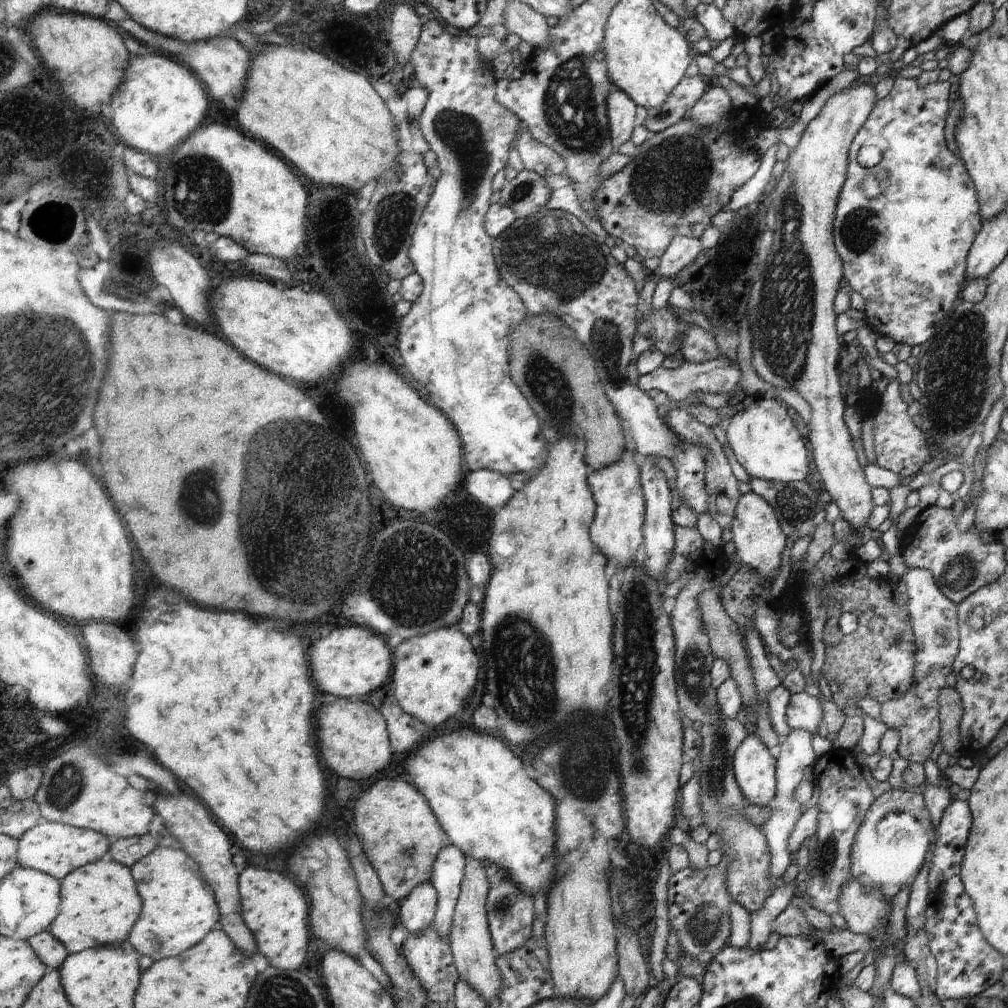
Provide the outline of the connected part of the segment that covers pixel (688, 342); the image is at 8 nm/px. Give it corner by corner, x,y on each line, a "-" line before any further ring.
696,324
684,331
680,350
685,362
690,363
703,363
722,355
716,344
714,331
707,332

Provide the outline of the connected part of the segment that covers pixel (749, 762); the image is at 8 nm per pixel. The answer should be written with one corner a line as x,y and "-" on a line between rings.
753,729
736,752
733,766
737,782
750,804
765,807
775,797
777,759
770,755
761,738

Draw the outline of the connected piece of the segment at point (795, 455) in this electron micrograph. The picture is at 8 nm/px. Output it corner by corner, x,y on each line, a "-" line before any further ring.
763,396
754,399
728,420
724,430
727,444
750,476
783,483
807,480
807,448
787,413
787,407
779,399
764,399

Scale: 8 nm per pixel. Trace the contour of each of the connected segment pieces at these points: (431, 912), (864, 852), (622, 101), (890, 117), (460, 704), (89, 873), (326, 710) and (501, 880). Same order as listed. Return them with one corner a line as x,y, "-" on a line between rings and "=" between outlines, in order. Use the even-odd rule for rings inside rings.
432,881
423,882
413,890
410,896
397,905
399,923
404,924
412,933
421,933
435,924
439,909
439,892
=
892,789
882,793
866,811
862,824
856,833
851,846
851,875
856,878
859,885
866,888
881,888
885,901
891,906
892,897
900,890
904,884
912,884
914,877
923,867
928,849
934,842
934,832
930,813
926,810
923,795
918,795
910,791
=
615,87
609,98
609,117
616,153
620,152
619,148
624,146
624,142
633,140
639,127
638,112
640,105
625,90
=
895,77
894,80
894,86
891,92
883,99
875,102
870,116
866,119
862,128
856,133
856,136
850,145
847,164
847,179
844,181
836,205
833,222
833,239
836,252
839,254
844,265
843,278
848,282
848,286
860,294
864,299
865,309
863,312
866,315
865,324
869,326
874,333
888,336
896,343
907,344
911,347
920,345
925,347
930,338
932,338
933,334
937,331
939,324
945,320
946,315
954,308
955,303
960,300
961,288
968,279
966,268
967,254
969,253
970,247
972,246
978,231
981,229
983,220
980,216
977,192
972,177
966,170
963,160
957,158
952,151
946,147
946,132
944,131
944,126
946,126
946,118
952,107
949,106
948,103
954,99
954,87
947,81
944,81
943,83
936,82
928,84
920,88
916,79
-
874,134
880,134
880,136
886,138
886,150
884,150
884,154
882,154
882,160
874,168
864,168
858,164
858,161
856,160
856,152
864,146
866,138
872,138
-
880,170
886,170
886,172
888,172
888,178
882,183
882,189
876,198
866,198
864,194
862,194
859,184
862,182
862,178
866,176
866,173
876,175
=
441,628
402,641
394,649
392,685
406,712
432,726
442,726
460,715
480,682
482,662
469,636
458,628
=
108,857
75,870
61,881
61,915
51,926
51,931
71,953
120,945
130,940
145,909
145,898
142,898
132,867
=
338,700
332,706
324,704
320,708
318,718
319,748
322,749
327,764
330,764
340,776
366,780
392,764
395,748
391,741
389,722
386,722
385,714
382,714
378,707
368,701
=
490,863
487,866
491,882
489,894
489,919
493,939
499,955
513,953
515,950
524,948
534,934
534,920
536,920
536,902
534,897
528,894
511,877
511,874
499,864

